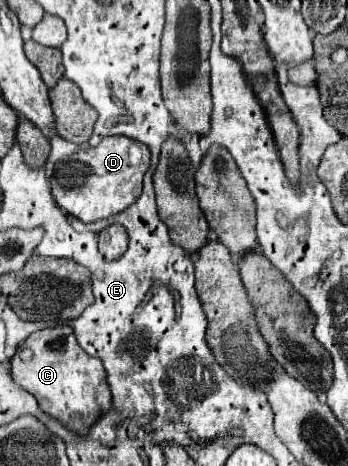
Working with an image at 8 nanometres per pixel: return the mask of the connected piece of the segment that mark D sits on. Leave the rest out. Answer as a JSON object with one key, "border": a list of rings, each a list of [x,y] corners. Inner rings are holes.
{"border":[[[126,136],[104,138],[96,148],[78,150],[56,162],[54,174],[50,176],[52,198],[60,210],[86,224],[108,218],[136,202],[148,164],[150,150],[142,142]]]}

